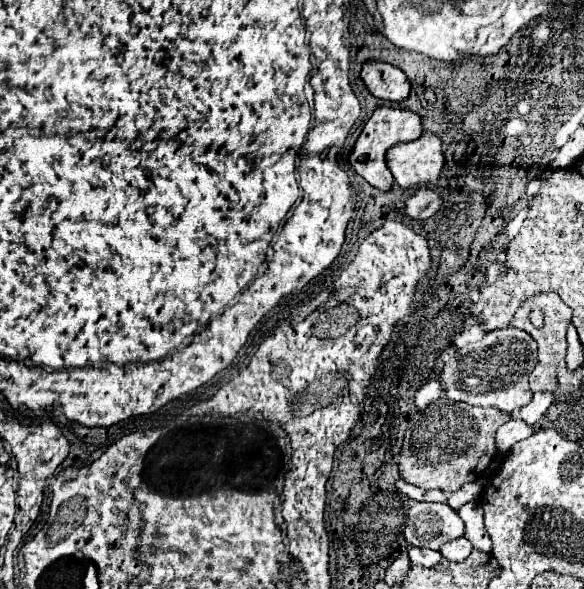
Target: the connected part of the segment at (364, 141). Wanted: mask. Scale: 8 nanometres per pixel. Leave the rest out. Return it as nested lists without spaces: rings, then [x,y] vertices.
[[[378,107],[372,117],[368,119],[368,123],[364,125],[364,131],[360,133],[354,151],[350,153],[350,165],[356,169],[358,175],[362,175],[372,187],[380,189],[380,191],[390,191],[394,179],[392,173],[388,171],[386,163],[384,163],[384,155],[388,151],[388,147],[396,145],[396,143],[404,143],[404,141],[412,141],[418,139],[418,135],[422,133],[422,123],[420,117],[414,111],[408,109],[394,109],[394,107]]]

